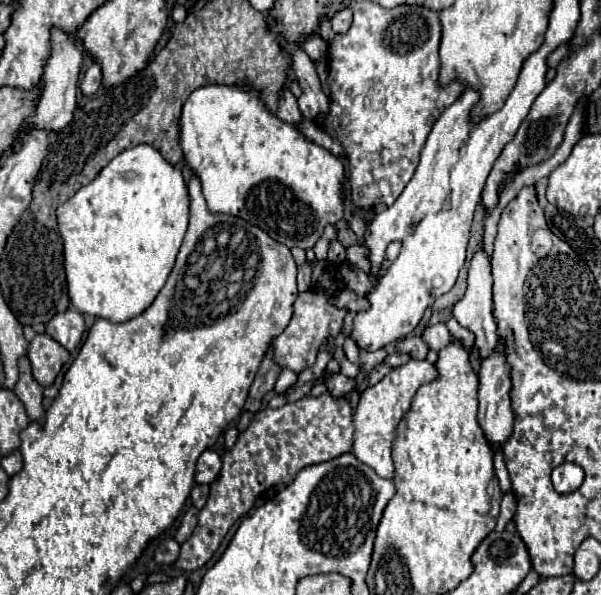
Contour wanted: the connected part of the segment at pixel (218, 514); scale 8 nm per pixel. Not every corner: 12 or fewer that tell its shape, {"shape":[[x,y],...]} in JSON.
{"shape":[[331,392],[259,410],[221,460],[175,568],[197,570],[255,498],[353,448]]}

